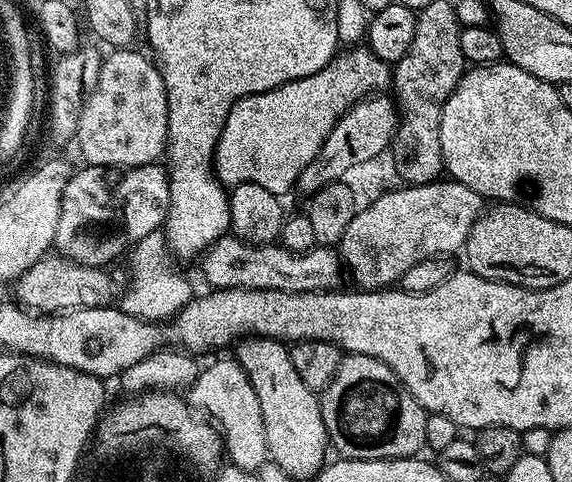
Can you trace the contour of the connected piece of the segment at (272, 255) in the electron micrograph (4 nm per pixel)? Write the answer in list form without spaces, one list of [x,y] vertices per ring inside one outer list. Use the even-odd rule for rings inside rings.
[[[228,233],[215,240],[201,256],[203,275],[215,289],[244,287],[254,291],[323,291],[341,271],[341,256],[334,246],[317,245],[311,251],[291,251],[278,242],[247,243]]]

